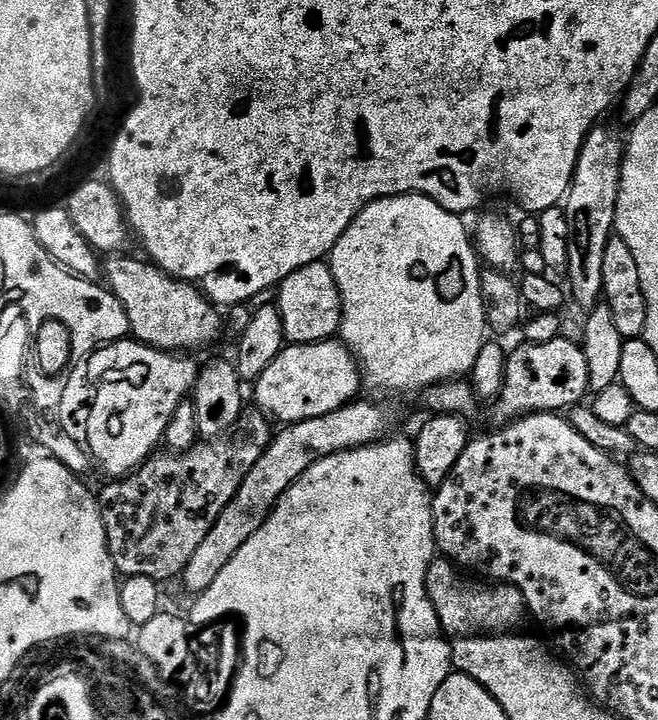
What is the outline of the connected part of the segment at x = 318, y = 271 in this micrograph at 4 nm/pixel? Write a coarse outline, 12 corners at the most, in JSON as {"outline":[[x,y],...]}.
{"outline":[[327,263],[278,285],[288,344],[339,333],[340,291]]}

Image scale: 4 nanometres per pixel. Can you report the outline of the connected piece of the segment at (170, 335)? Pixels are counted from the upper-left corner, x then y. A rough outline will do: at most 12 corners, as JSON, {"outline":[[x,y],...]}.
{"outline":[[109,255],[102,276],[129,333],[192,354],[225,331],[195,284]]}

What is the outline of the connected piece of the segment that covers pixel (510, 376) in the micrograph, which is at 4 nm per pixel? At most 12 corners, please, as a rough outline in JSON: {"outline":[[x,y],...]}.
{"outline":[[521,343],[494,407],[501,421],[563,413],[589,395],[579,343]]}

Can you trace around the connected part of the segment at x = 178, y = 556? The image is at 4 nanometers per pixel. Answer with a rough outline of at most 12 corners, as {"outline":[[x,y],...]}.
{"outline":[[274,428],[153,455],[98,492],[124,578],[177,579]]}

